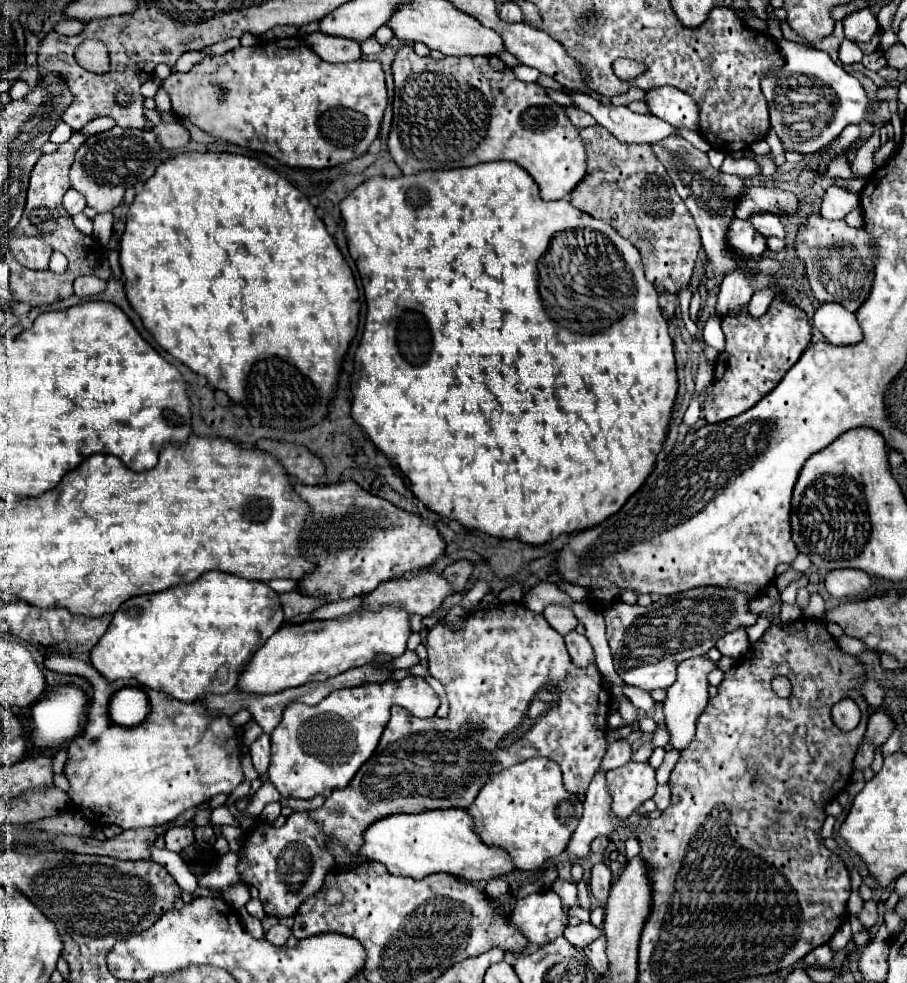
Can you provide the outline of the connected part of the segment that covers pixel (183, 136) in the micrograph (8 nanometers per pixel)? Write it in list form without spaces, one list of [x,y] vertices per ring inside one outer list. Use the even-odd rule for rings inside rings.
[[[180,121],[160,123],[158,127],[154,127],[154,133],[156,133],[158,141],[162,143],[162,147],[170,149],[170,151],[180,151],[182,147],[186,147],[190,143],[190,133]]]

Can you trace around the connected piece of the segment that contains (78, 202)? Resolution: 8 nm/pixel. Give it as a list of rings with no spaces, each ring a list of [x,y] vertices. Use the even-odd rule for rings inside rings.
[[[68,189],[66,195],[64,195],[64,203],[62,203],[62,205],[64,205],[64,209],[66,209],[70,215],[76,215],[76,213],[80,213],[80,211],[86,207],[86,199],[84,199],[82,193]]]

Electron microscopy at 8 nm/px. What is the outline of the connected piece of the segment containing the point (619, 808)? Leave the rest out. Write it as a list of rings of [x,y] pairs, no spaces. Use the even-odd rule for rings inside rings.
[[[626,763],[606,773],[606,785],[612,797],[612,815],[620,819],[620,827],[628,827],[628,817],[656,791],[654,769],[648,763]]]

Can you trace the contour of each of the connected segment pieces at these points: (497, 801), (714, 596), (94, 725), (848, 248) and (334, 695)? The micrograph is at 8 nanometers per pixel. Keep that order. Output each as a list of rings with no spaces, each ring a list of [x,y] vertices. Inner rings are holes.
[[[534,757],[526,763],[518,763],[494,775],[494,779],[490,779],[486,787],[482,787],[482,791],[470,805],[468,813],[474,819],[474,829],[478,837],[490,847],[502,847],[504,851],[508,851],[514,867],[526,871],[526,869],[536,869],[546,859],[556,857],[556,831],[562,831],[562,815],[574,815],[574,829],[576,829],[582,817],[582,803],[576,795],[570,795],[564,789],[560,767],[554,765],[554,761],[546,757]]]
[[[696,587],[672,597],[660,597],[650,607],[614,603],[606,613],[606,637],[616,673],[624,683],[644,691],[668,689],[676,681],[676,667],[684,659],[706,655],[728,631],[750,627],[758,615],[748,609],[750,595],[732,587]]]
[[[52,655],[44,661],[44,667],[62,673],[62,675],[80,675],[94,687],[94,699],[88,709],[88,721],[84,733],[78,735],[68,747],[68,761],[64,773],[70,781],[68,797],[78,807],[78,811],[88,811],[88,821],[104,821],[104,825],[120,825],[122,829],[136,829],[136,827],[156,827],[176,819],[180,813],[202,805],[204,801],[212,799],[218,793],[232,793],[242,781],[244,773],[240,767],[238,755],[238,729],[232,727],[230,717],[210,717],[206,715],[204,707],[196,703],[182,703],[172,699],[166,693],[142,687],[148,691],[150,699],[150,715],[144,723],[136,727],[120,727],[112,723],[106,715],[106,707],[114,691],[122,687],[138,687],[136,681],[106,681],[90,663],[84,663],[76,657],[68,655]]]
[[[810,215],[800,223],[794,247],[798,259],[804,263],[814,297],[820,303],[838,303],[856,313],[858,305],[868,299],[874,281],[874,239],[870,239],[870,233],[864,227],[850,227],[844,219],[830,221],[820,215]]]
[[[362,683],[354,689],[332,691],[316,707],[304,703],[292,703],[282,713],[280,725],[272,731],[272,763],[268,767],[268,779],[282,797],[312,799],[316,795],[328,797],[334,789],[342,789],[350,783],[362,763],[374,753],[380,735],[390,719],[390,707],[394,705],[394,683]]]

